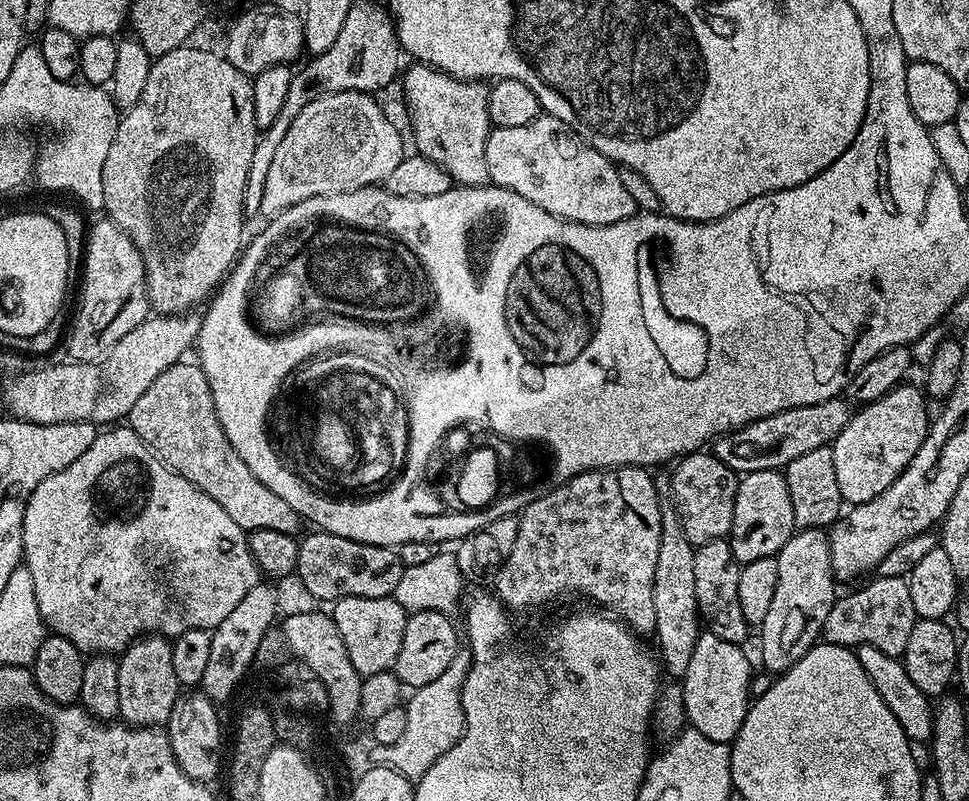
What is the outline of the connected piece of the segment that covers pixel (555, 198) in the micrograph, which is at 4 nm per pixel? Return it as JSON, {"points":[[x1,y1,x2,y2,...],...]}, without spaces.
{"points":[[541,114,527,126,493,128,486,142,488,178,499,188,522,194,559,220,606,226,637,215,634,198,622,186,618,167,575,134,560,136,558,118]]}

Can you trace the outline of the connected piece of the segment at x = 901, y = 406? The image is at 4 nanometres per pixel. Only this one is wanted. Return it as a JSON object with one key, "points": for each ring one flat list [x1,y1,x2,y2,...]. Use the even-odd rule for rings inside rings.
{"points":[[904,382,891,388,886,395,875,400,873,404,863,405,853,415,846,430,842,430,842,434,838,434,838,438,830,445,834,454,834,470,838,474,838,490,842,490,842,498,849,505,870,502,874,498,878,498,878,494,882,494,882,490,886,490,886,486,890,486,894,482,894,478,898,478,898,474,902,474,902,470,906,470,906,466,918,454,918,446,922,446,922,442,926,438,930,423,929,401,917,385,916,389,914,385,908,383]]}

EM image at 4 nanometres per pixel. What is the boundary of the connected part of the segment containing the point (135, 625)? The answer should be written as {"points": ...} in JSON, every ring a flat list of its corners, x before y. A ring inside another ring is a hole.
{"points":[[112,426,107,430,97,431,90,450,86,450,66,470,58,470,58,474,50,474,30,494,28,503,24,505,24,554,23,567,30,570,34,577,34,598,38,598,38,614,42,614,45,629,49,633,66,638,78,646,78,650,85,654,119,654,130,647,135,640,145,634,159,634,165,638,181,636,186,630,199,628,214,629,220,625,222,618,227,618,234,606,242,602,249,590,254,590,256,584,261,583,262,573,256,565,255,558,248,545,248,533,210,494,202,494,186,478,182,478,174,470,167,468,158,459,151,448,147,448,134,434,134,430,127,426]]}

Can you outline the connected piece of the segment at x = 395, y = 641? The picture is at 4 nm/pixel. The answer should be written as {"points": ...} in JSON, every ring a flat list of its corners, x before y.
{"points":[[392,596,382,598,342,598,331,605,332,621,346,642,346,654,354,662,354,670,363,678,395,669,398,649,402,647,402,634,406,631,409,613]]}

